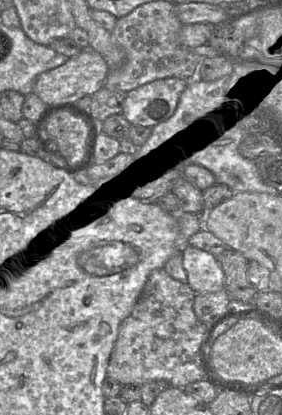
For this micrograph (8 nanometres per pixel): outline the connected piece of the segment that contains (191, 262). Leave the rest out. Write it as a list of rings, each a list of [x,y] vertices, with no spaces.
[[[188,246],[182,256],[187,283],[196,294],[225,289],[225,274],[216,256],[192,246]]]

